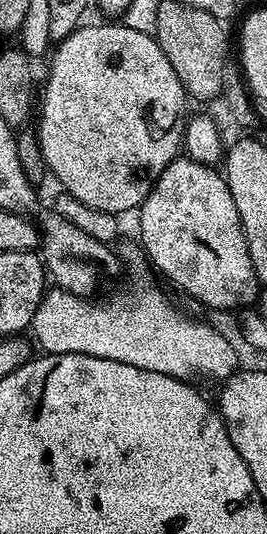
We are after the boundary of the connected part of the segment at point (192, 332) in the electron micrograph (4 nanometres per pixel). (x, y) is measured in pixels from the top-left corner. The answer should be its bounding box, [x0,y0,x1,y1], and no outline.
[29,283,237,381]

